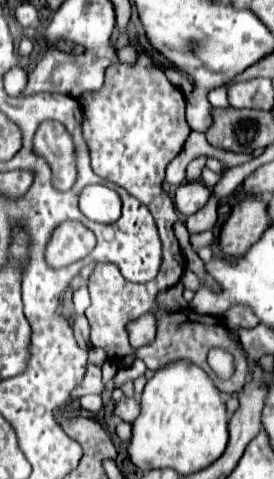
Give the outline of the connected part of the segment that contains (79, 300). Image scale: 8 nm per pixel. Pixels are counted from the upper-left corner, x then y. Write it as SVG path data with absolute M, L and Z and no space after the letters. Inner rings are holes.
M77 288L73 292L73 304L75 304L75 312L79 312L79 314L85 312L85 308L89 306L89 292L87 292L87 288Z

